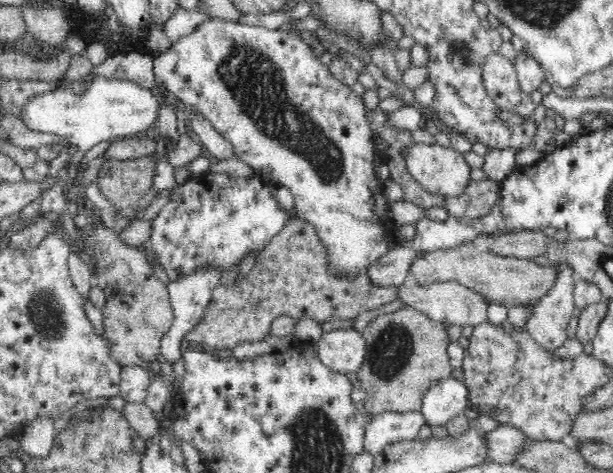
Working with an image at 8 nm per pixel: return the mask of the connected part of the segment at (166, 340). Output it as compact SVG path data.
M203 268L202 271L183 276L177 282L167 284L174 317L169 330L161 337L159 358L162 361L175 365L182 358L183 348L181 348L181 342L188 339L190 332L197 327L197 324L201 324L201 320L203 320L203 316L209 308L209 302L211 302L212 290L219 284L220 278L220 272Z

